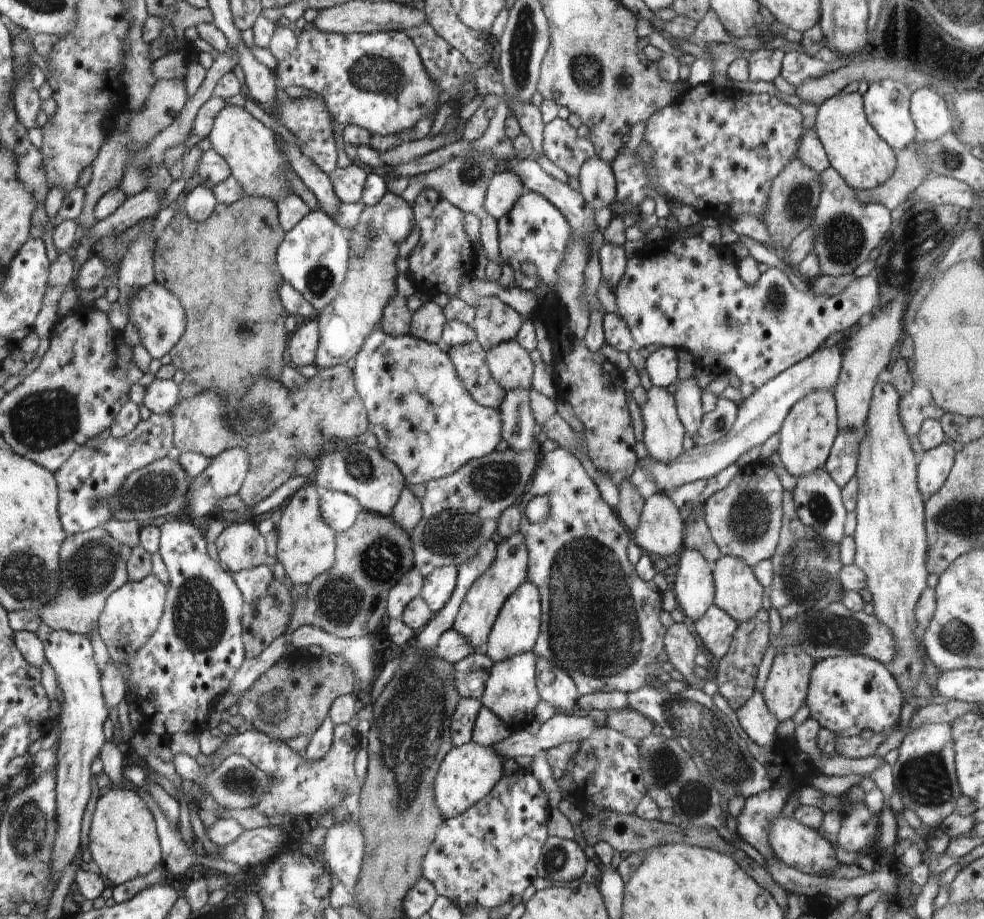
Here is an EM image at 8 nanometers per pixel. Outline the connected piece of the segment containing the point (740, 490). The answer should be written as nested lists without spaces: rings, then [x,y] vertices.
[[[757,461],[735,474],[735,477],[704,502],[705,523],[722,555],[741,558],[752,568],[776,552],[784,524],[784,494],[772,466]]]

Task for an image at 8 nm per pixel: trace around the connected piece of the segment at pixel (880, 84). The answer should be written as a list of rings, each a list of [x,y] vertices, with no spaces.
[[[882,79],[871,83],[863,94],[864,110],[869,123],[874,127],[878,136],[888,143],[896,153],[914,144],[919,139],[917,128],[909,111],[910,90],[902,81]]]

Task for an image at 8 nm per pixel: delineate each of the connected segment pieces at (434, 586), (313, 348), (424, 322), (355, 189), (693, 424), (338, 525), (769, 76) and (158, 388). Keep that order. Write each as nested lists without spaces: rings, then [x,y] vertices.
[[[441,566],[435,568],[432,573],[425,576],[424,588],[421,589],[422,600],[427,602],[435,615],[444,608],[446,602],[453,596],[456,586],[457,567]]]
[[[316,318],[308,319],[292,332],[293,338],[287,344],[286,353],[293,366],[315,365],[317,350],[320,348],[320,327]]]
[[[431,298],[411,314],[409,334],[426,342],[437,343],[446,321],[443,308],[436,304],[436,298]]]
[[[354,162],[345,168],[336,168],[328,178],[332,183],[337,199],[342,203],[360,203],[364,190],[364,180],[368,176],[367,168],[360,168]]]
[[[695,376],[687,381],[679,380],[677,386],[674,394],[677,413],[684,425],[685,433],[693,438],[705,416],[701,401],[703,392],[700,390]]]
[[[323,489],[320,492],[320,509],[325,523],[337,534],[352,528],[362,506],[349,494]]]
[[[767,46],[752,51],[748,60],[748,79],[774,82],[781,75],[781,60],[784,50],[780,47]]]
[[[154,379],[144,390],[144,405],[154,414],[168,413],[180,401],[179,388],[172,379]]]

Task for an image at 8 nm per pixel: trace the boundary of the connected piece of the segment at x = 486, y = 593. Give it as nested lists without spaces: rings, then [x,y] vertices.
[[[519,530],[514,531],[514,534],[503,538],[496,545],[497,552],[492,566],[468,589],[458,611],[456,624],[453,625],[453,629],[466,637],[477,652],[483,651],[485,642],[489,640],[504,601],[528,578],[529,551],[525,536]]]

